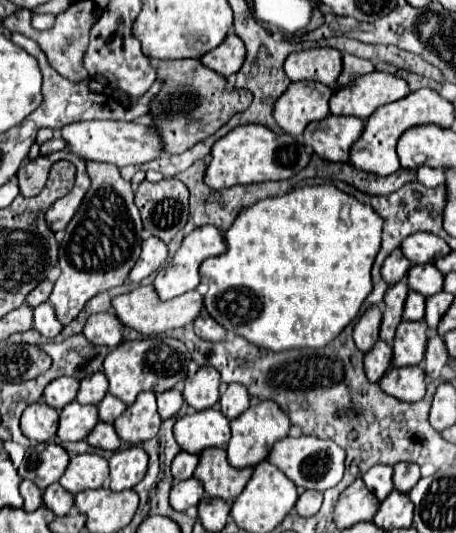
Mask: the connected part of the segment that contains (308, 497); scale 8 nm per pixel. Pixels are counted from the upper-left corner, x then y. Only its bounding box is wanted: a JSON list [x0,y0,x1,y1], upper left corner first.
[295,491,323,517]

